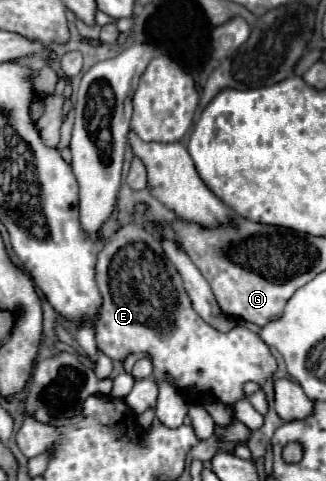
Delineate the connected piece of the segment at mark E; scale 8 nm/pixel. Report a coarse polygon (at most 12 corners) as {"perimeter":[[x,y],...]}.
{"perimeter":[[139,222],[103,244],[97,348],[137,352],[189,404],[247,398],[277,368],[221,334]]}

